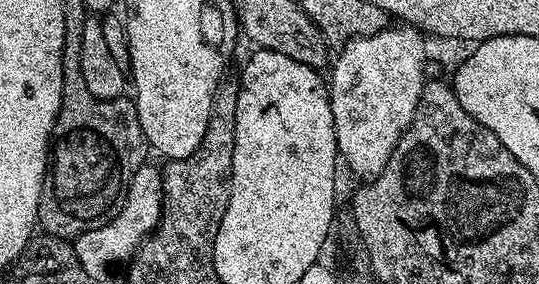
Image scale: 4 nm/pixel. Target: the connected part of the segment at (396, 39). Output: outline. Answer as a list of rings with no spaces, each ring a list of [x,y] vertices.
[[[388,25],[372,37],[350,40],[329,68],[328,90],[338,153],[341,162],[366,181],[379,175],[392,157],[400,137],[410,128],[422,96],[418,77],[428,60],[426,39],[420,30],[396,26]]]

